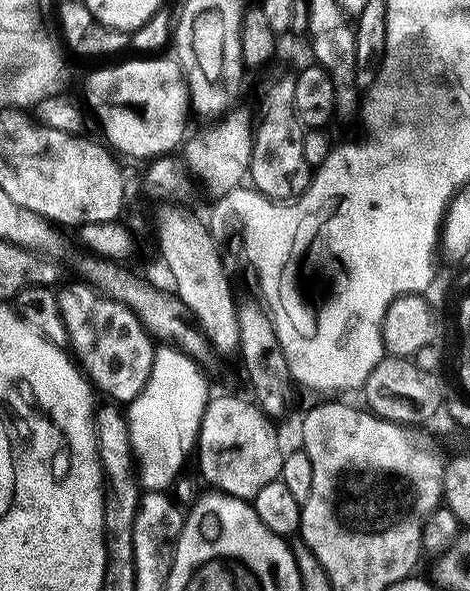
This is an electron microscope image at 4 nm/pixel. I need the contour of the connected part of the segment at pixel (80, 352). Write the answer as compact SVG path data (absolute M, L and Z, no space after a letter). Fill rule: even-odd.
M89 284L77 285L57 291L60 316L70 337L69 349L87 379L110 397L107 399L129 404L150 378L155 343L142 321L127 306L106 298Z

